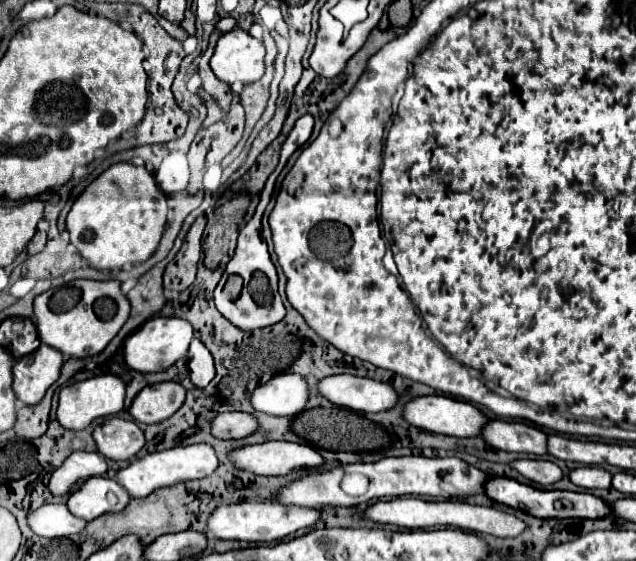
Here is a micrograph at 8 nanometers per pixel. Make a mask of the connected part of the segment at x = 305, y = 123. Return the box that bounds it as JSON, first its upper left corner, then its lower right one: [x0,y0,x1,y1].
[263,115,313,193]

